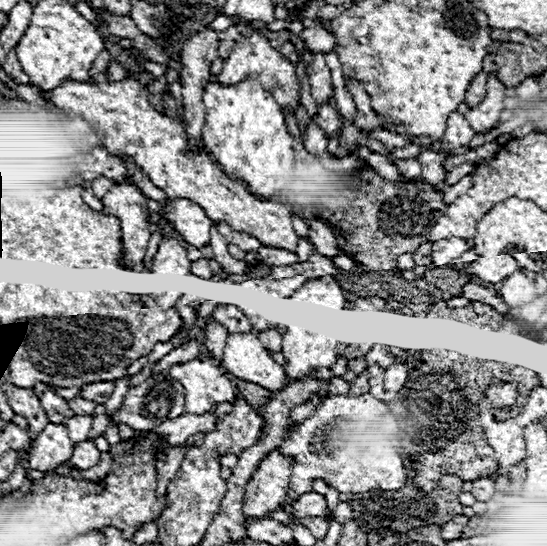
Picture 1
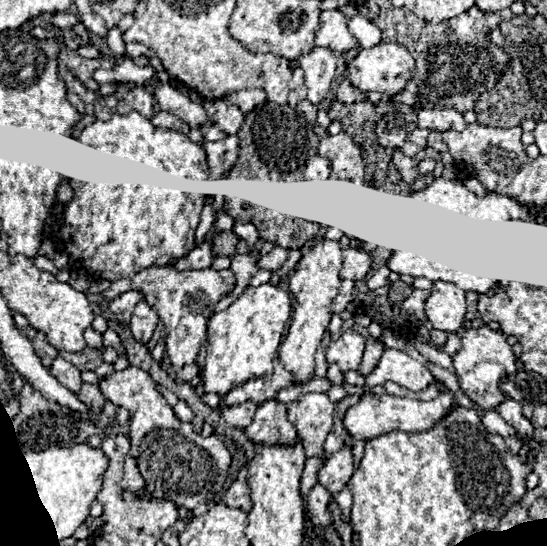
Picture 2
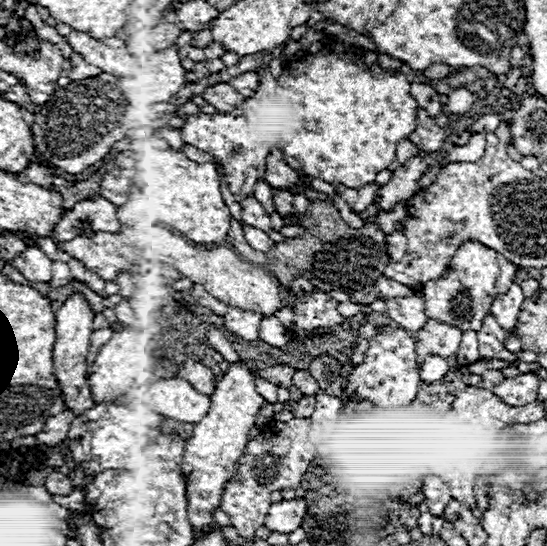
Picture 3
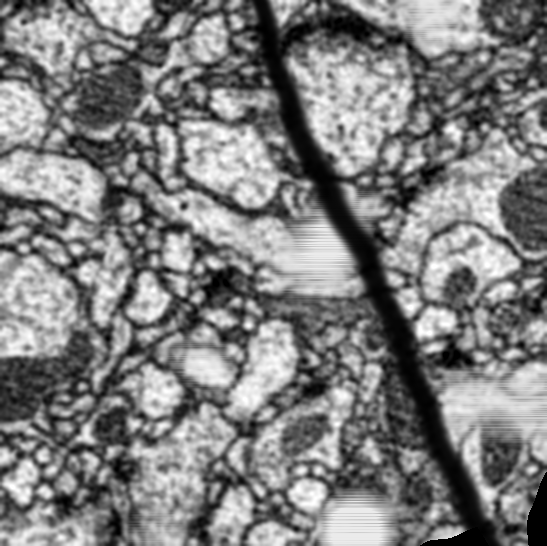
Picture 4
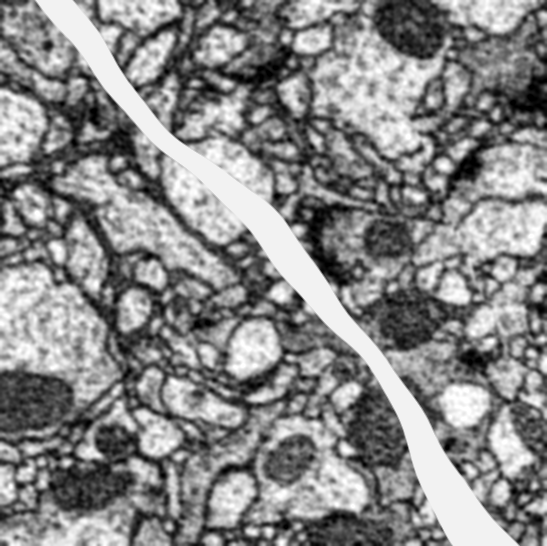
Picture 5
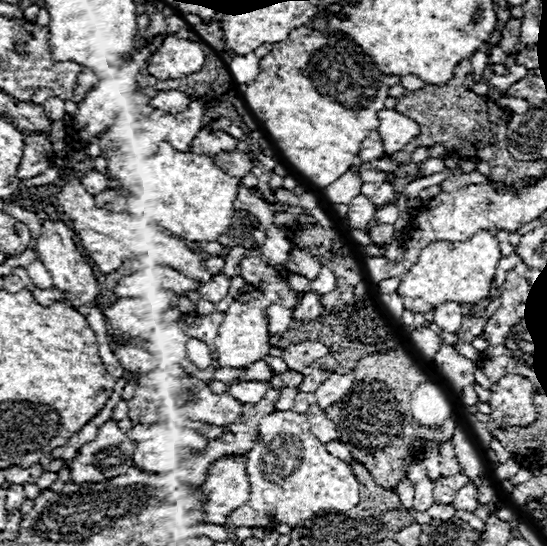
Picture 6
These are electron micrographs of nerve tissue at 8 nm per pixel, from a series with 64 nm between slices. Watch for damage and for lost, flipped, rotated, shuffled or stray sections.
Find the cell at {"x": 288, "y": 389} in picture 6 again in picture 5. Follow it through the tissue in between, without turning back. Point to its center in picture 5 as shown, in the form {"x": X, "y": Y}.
{"x": 297, "y": 404}

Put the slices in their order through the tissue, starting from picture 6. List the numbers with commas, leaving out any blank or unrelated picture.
6, 5, 1, 4, 2, 3

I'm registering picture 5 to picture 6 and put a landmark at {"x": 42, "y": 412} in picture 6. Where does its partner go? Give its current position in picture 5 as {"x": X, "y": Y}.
{"x": 52, "y": 387}

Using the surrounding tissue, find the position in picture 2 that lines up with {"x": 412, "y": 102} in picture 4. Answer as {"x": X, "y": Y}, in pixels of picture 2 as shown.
{"x": 119, "y": 118}

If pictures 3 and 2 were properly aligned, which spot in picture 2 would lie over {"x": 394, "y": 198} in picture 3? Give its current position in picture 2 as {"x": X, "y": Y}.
{"x": 210, "y": 116}

